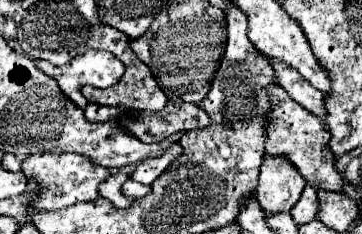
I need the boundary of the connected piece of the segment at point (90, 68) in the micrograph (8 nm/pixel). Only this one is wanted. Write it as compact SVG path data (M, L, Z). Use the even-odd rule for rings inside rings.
M88 50L73 58L64 68L58 68L44 60L34 60L34 64L48 76L56 78L60 90L82 110L88 104L88 100L80 92L82 86L92 84L96 88L110 88L124 74L122 62L114 54L104 50Z

